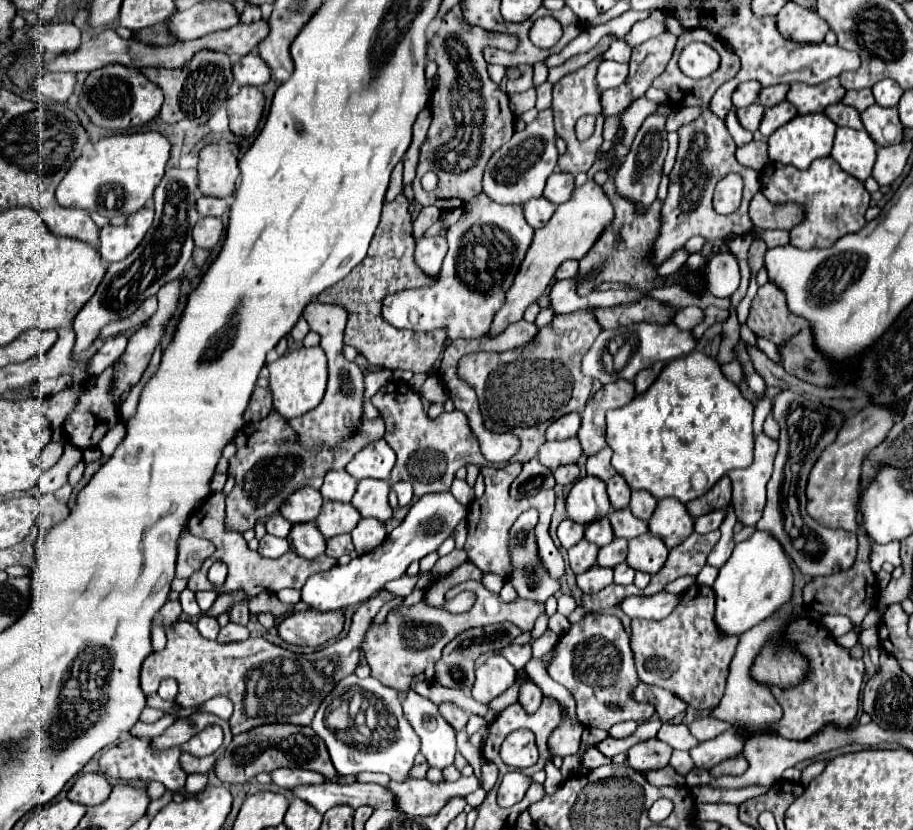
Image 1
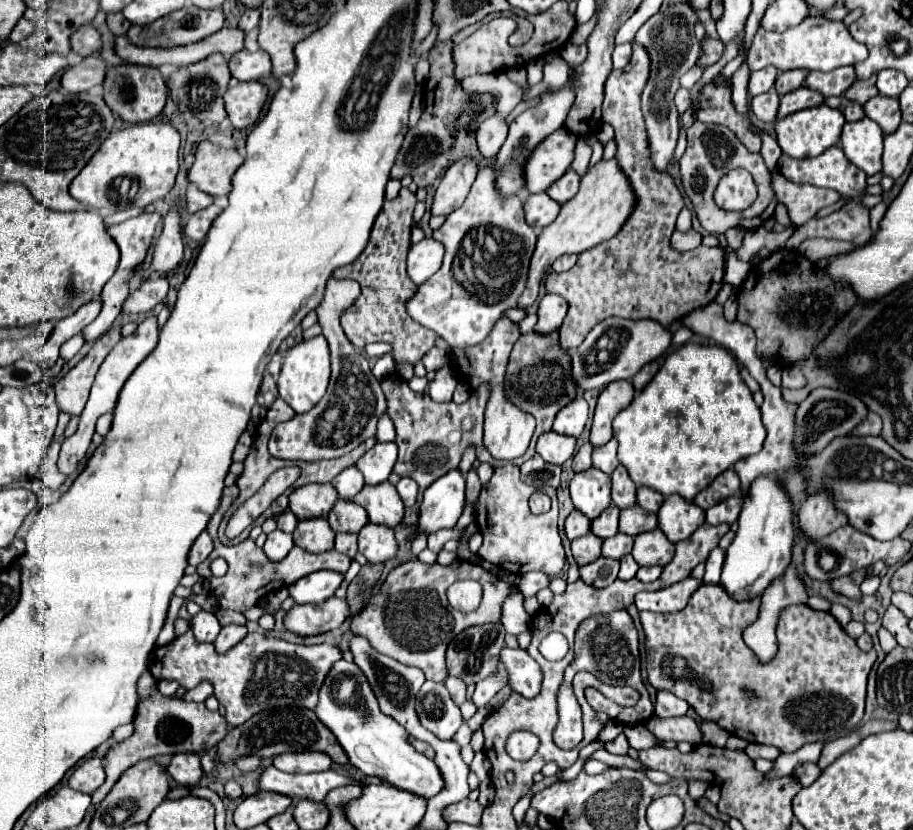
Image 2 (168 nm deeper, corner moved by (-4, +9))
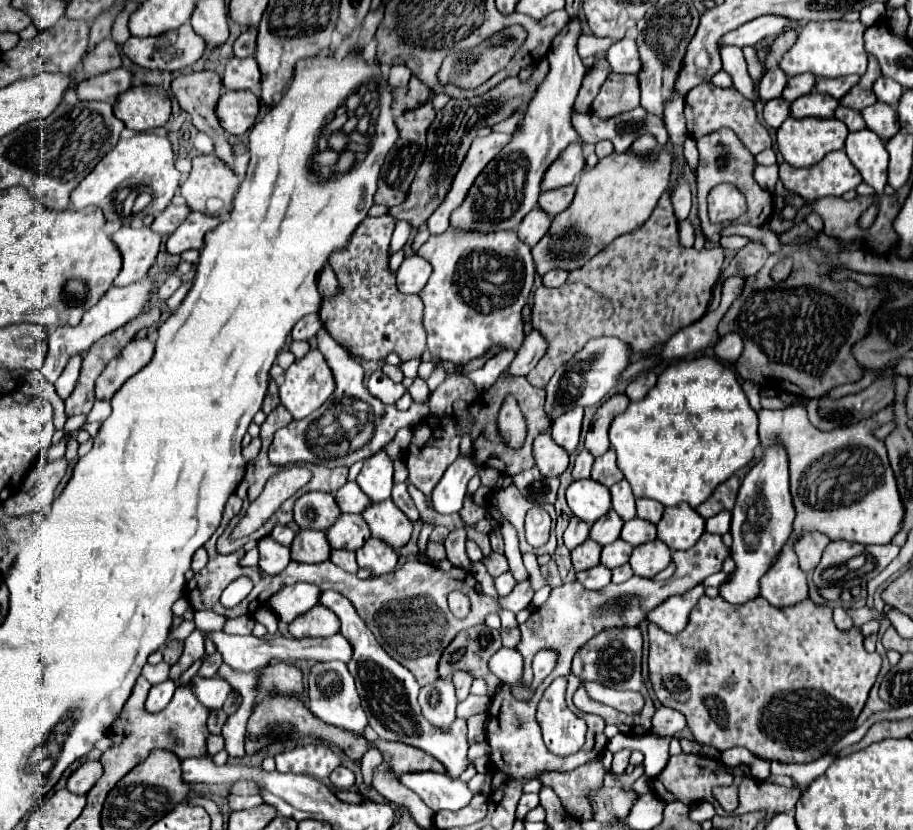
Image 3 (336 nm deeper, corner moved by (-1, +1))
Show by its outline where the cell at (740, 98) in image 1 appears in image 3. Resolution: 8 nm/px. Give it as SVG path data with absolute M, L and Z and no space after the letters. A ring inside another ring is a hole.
M773 68L773 70L767 70L759 82L759 94L761 94L761 100L767 102L767 100L773 100L777 96L781 96L783 88L787 84L787 76L781 68Z

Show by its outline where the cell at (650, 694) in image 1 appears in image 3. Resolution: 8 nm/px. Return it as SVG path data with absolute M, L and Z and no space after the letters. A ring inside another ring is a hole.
M661 706L653 716L653 730L651 732L659 734L659 736L677 736L685 726L687 726L687 722L681 712Z

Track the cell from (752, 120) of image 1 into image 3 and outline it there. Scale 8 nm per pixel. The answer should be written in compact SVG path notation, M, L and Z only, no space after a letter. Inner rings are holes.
M773 98L765 104L763 108L763 118L765 118L765 124L771 126L771 128L779 128L787 118L791 116L791 110L789 110L789 102L785 102L785 98Z

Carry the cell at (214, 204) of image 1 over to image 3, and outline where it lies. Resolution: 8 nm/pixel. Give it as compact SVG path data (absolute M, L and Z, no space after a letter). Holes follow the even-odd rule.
M175 196L173 197L171 204L153 220L153 224L151 224L151 230L153 232L157 232L157 234L161 234L161 236L165 236L165 234L171 234L171 232L175 232L177 230L177 226L181 224L181 222L185 222L185 218L189 216L189 208L187 208L187 204L185 200L175 200Z

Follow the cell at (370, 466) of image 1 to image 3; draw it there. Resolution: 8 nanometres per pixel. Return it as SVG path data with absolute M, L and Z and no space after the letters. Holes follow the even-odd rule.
M385 452L375 454L363 464L357 484L373 502L387 500L393 488L393 460Z

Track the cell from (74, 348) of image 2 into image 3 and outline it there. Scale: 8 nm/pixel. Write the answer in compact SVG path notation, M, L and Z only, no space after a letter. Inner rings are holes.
M39 370L27 372L20 390L28 396L41 396L53 404L55 410L55 428L63 430L65 426L65 410L63 410L63 400L57 396L53 384L49 384Z

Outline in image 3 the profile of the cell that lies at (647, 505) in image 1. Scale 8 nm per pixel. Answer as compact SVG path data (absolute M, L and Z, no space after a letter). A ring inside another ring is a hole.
M649 498L637 500L637 516L647 520L647 522L657 524L661 520L661 516L663 516L663 510L665 510L665 506L655 502L655 500L649 500Z

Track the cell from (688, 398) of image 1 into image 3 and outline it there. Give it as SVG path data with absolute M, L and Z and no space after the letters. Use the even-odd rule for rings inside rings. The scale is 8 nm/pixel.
M699 356L673 362L665 368L657 378L655 388L643 400L631 402L629 408L611 422L609 440L617 452L619 468L631 482L635 498L651 498L663 506L687 502L697 508L721 482L755 458L755 448L759 446L757 424L757 414L749 406L735 372L715 358Z

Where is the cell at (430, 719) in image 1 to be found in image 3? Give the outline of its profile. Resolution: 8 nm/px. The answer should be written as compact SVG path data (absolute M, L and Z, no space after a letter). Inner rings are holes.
M439 678L437 682L423 686L419 694L419 704L423 710L423 716L437 728L447 730L451 722L455 720L455 686L449 678Z

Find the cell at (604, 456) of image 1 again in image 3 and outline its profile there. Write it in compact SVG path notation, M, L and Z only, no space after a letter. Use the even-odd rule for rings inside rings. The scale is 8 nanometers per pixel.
M607 450L603 456L595 458L595 464L593 464L593 472L591 472L591 478L601 482L603 486L613 486L615 482L623 480L623 472L619 470L619 466L615 464L615 450Z

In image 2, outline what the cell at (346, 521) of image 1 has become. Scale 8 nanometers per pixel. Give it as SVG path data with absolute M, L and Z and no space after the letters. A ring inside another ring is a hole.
M340 498L330 510L328 522L334 532L360 532L360 528L368 522L368 514L364 514L362 506L356 502Z

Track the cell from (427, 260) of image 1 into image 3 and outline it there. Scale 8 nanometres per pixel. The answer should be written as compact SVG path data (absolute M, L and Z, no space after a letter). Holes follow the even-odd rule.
M417 254L407 256L397 270L397 288L405 294L421 292L431 276L431 270L431 264Z

